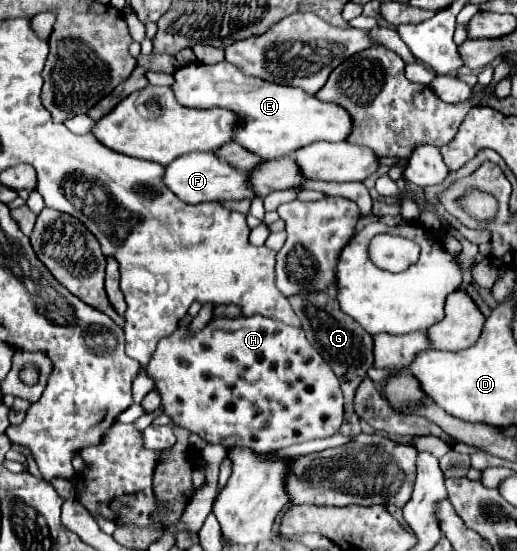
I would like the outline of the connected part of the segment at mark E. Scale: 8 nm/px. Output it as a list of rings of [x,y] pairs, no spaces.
[[[193,62],[175,72],[173,92],[179,104],[189,108],[211,108],[221,106],[237,112],[241,124],[235,134],[235,142],[243,148],[263,156],[265,160],[287,156],[301,146],[327,140],[343,142],[353,130],[353,120],[349,112],[333,102],[321,102],[319,98],[305,94],[301,88],[281,86],[273,82],[261,82],[261,78],[251,78],[239,72],[229,62],[219,62],[213,66]]]

